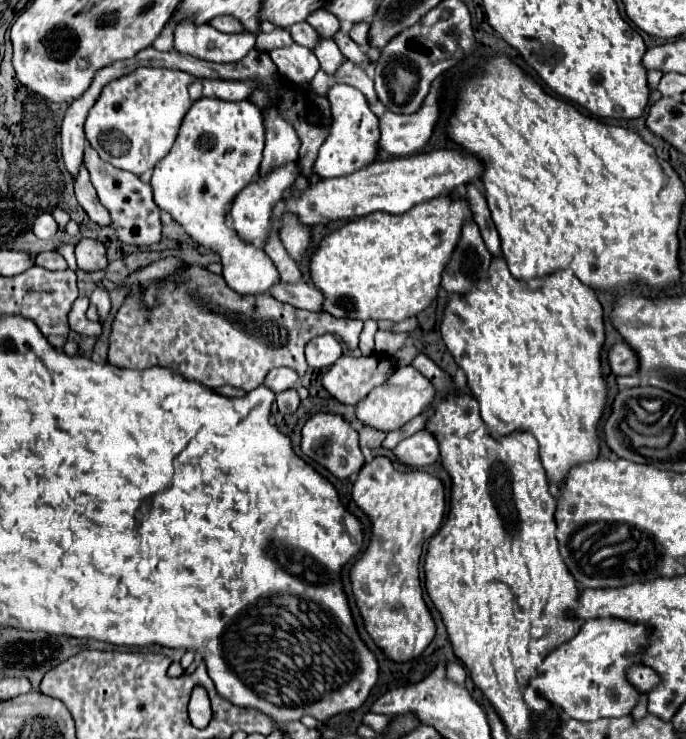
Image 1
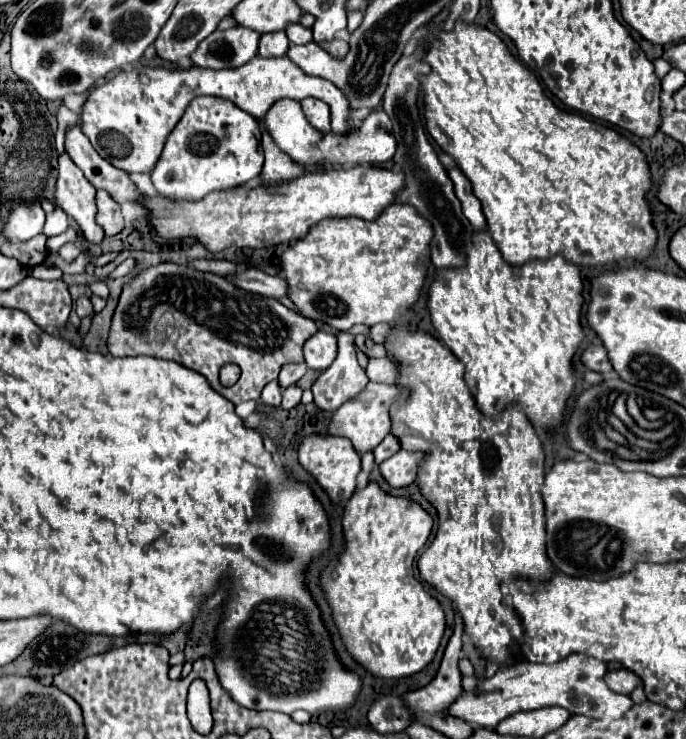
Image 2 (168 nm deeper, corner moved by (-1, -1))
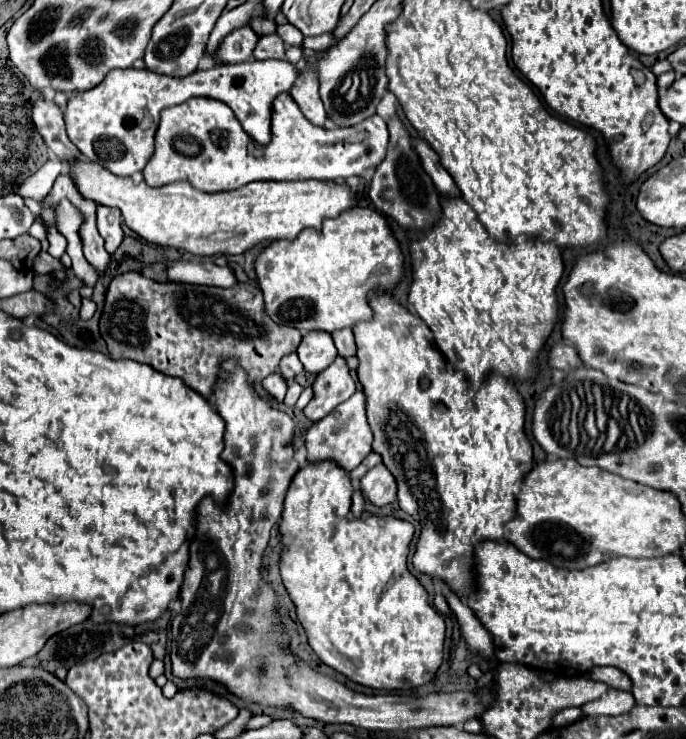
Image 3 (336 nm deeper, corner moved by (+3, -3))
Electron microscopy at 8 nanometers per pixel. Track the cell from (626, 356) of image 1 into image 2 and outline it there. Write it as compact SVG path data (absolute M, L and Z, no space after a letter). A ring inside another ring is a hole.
M588 345L588 347L582 351L580 361L582 361L588 369L592 369L592 371L596 371L596 373L608 373L608 371L612 371L612 365L610 365L610 361L608 361L606 351L604 351L602 345Z

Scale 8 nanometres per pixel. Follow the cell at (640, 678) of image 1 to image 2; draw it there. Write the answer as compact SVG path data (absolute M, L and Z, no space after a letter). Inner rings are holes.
M628 669L608 671L606 677L604 677L604 681L606 681L608 689L612 689L614 693L626 693L626 695L640 683L638 675L632 673L632 671L628 671Z

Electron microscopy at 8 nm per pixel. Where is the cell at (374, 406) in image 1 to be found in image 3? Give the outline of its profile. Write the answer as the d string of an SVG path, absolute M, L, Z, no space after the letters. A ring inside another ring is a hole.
M358 389L348 401L338 405L324 419L316 421L308 429L306 449L308 449L308 461L312 463L322 459L334 459L346 471L352 471L354 467L358 467L364 461L364 457L372 451L372 429L366 419L366 393Z

